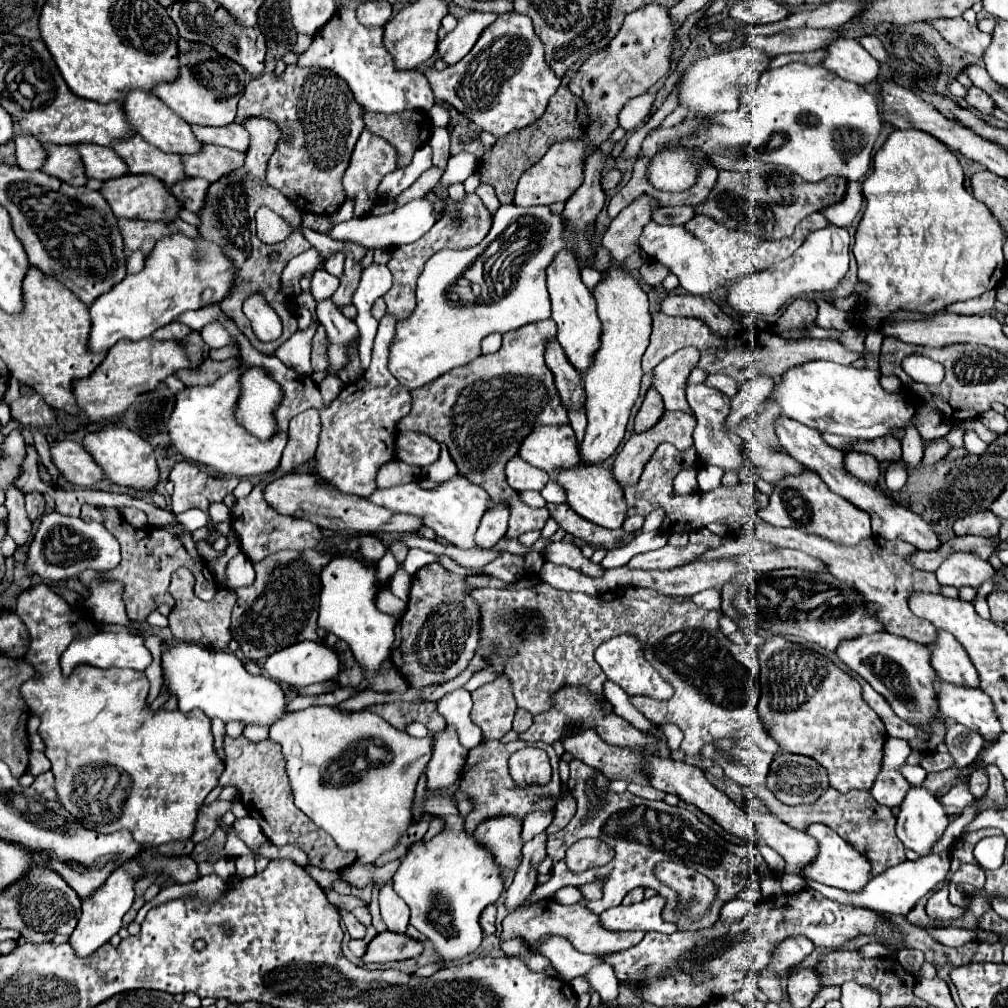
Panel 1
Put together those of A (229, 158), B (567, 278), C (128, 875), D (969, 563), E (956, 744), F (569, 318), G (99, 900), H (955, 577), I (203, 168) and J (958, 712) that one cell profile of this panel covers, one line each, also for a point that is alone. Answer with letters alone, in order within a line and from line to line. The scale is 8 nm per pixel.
A I
B F
C G
D H
E
J

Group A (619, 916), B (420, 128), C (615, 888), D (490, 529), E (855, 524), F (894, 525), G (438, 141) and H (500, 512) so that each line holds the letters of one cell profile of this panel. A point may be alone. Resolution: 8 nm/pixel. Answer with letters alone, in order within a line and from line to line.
A
B
C
D H
E
F
G

